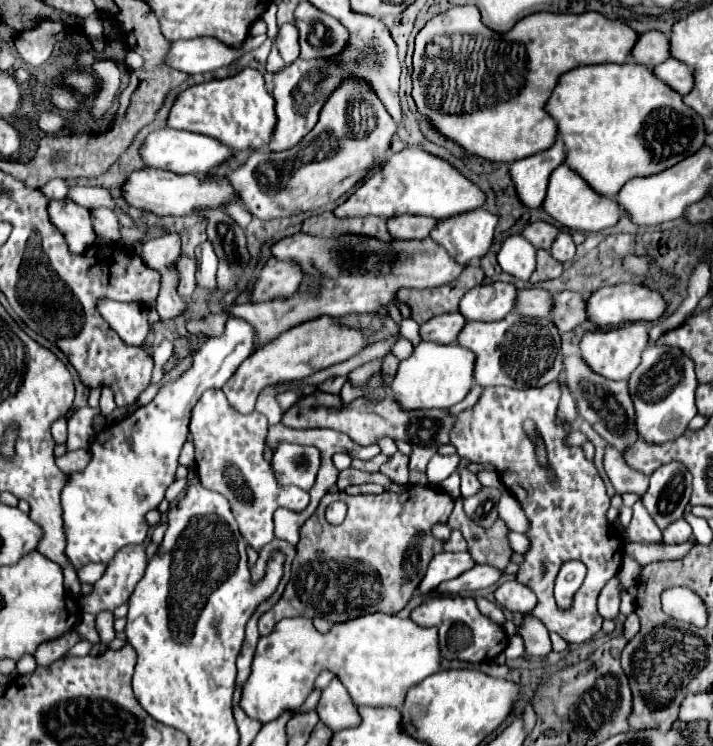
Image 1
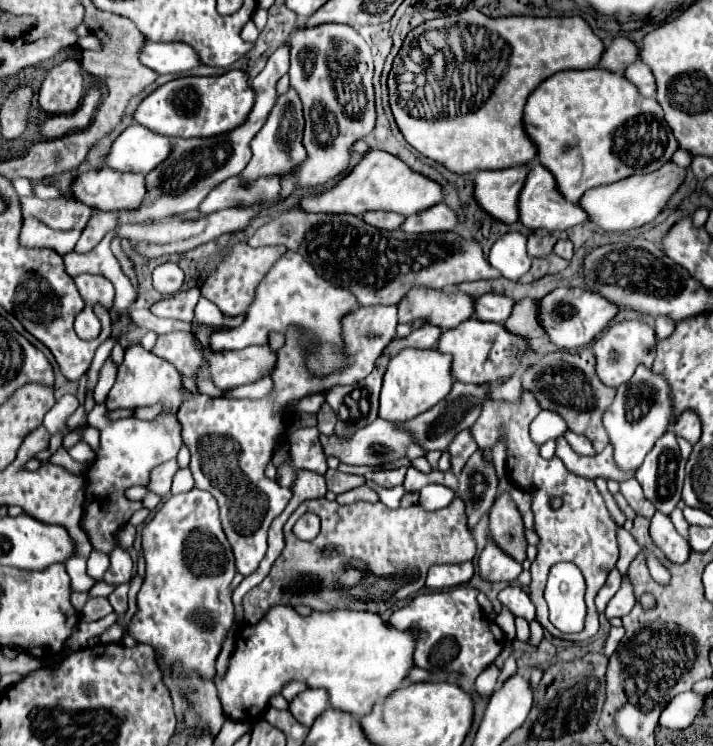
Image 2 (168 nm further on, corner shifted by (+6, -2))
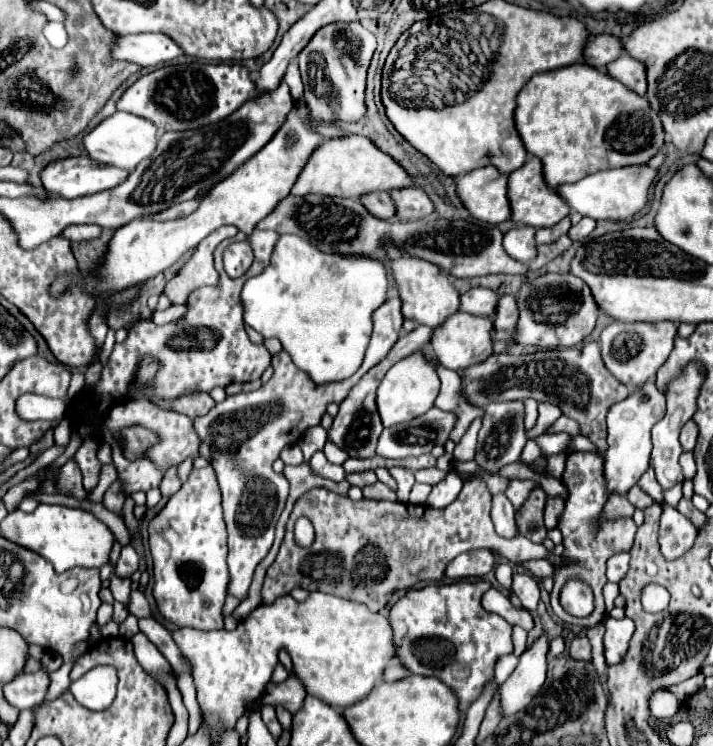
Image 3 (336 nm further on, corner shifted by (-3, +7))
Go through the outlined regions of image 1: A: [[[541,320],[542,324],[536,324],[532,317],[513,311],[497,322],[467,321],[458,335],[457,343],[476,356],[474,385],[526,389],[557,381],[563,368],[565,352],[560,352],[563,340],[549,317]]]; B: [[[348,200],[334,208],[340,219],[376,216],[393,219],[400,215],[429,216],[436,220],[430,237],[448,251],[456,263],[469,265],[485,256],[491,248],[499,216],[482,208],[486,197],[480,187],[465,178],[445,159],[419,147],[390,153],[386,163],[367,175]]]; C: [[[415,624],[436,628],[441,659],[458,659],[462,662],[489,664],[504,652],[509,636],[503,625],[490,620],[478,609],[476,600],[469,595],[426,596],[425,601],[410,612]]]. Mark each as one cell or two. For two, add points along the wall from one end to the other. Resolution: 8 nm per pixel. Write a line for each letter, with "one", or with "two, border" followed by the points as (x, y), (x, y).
A: one
B: two, border (481, 207), (458, 214), (436, 221)
C: one

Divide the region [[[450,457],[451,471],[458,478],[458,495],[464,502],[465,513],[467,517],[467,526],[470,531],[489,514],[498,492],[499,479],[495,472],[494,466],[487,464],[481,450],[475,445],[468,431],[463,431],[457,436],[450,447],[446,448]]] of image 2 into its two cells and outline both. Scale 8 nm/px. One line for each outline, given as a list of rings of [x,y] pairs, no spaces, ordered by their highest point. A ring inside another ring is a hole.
[[[463,431],[459,436],[457,436],[450,447],[446,448],[450,457],[451,471],[456,477],[460,476],[462,469],[466,466],[468,459],[479,451],[477,445],[471,439],[471,435],[468,431]]]
[[[481,450],[468,459],[457,477],[458,495],[464,502],[467,526],[470,531],[489,514],[498,492],[499,479],[494,466],[487,464]]]

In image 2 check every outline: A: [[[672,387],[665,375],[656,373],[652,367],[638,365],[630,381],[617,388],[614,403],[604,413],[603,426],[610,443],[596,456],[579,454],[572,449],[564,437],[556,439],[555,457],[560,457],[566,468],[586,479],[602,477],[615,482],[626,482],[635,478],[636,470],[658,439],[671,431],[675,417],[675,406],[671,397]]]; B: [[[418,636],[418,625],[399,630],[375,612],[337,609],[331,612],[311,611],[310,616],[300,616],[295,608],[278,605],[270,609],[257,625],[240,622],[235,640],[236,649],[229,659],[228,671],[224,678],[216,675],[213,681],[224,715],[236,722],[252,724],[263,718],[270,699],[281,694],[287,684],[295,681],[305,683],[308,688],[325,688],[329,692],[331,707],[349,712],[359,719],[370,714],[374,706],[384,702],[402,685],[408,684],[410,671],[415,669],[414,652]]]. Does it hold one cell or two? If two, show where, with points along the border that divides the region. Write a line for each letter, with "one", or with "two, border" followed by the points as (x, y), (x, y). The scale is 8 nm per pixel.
A: two, border (610, 442), (613, 450), (613, 459), (616, 463), (623, 469), (633, 469), (635, 471)
B: one

